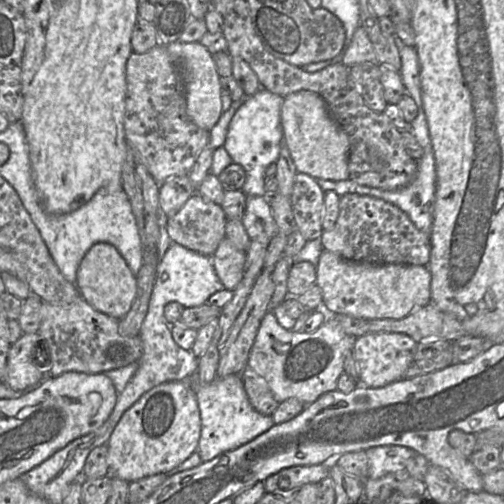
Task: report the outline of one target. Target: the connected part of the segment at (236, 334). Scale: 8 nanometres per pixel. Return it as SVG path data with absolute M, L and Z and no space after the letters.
M262 270L257 276L246 303L232 325L229 336L220 350L217 377L224 378L233 374L241 374L247 367L250 351L254 344L261 320L269 311L269 303L273 291L272 271Z

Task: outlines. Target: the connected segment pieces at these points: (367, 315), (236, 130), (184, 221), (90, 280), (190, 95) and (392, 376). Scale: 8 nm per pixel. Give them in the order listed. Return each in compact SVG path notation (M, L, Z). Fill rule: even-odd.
M325 249L316 266L316 285L322 291L322 309L328 315L346 314L360 319L402 319L431 302L430 282L431 273L425 265L352 261Z
M260 89L238 108L228 127L223 148L227 151L233 163L244 168L246 179L241 189L246 195L264 196L266 194L265 170L276 163L283 143L280 109L283 97L266 89Z
M195 192L175 215L167 219L166 230L172 243L202 255L212 256L226 237L226 221L225 212L219 204L205 200Z
M97 242L82 258L76 273L76 287L93 308L122 319L130 310L136 296L137 280L119 251L107 242Z
M176 41L165 46L181 66L188 117L199 128L210 131L222 114L222 86L211 53L199 42L183 43Z
M377 332L354 338L353 356L362 385L378 388L404 378L415 354L416 346L416 341L403 333Z

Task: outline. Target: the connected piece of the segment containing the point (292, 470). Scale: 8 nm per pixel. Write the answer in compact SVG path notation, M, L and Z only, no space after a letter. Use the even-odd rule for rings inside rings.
M322 464L294 466L268 477L264 489L266 493L288 494L305 484L318 484L329 475L330 470Z

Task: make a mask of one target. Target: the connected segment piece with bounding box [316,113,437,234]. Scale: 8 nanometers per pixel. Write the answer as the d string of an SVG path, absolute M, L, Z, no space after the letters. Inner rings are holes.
M418 113L416 118L407 125L407 128L416 137L417 141L423 149L422 157L417 160L416 175L408 185L396 190L389 191L380 188L360 185L350 179L334 181L318 178L316 179L316 181L324 192L335 191L339 196L347 193L356 193L359 195L376 197L386 202L389 202L405 212L410 220L413 222L413 224L420 231L430 234L433 223L433 210L435 203L437 176L433 147L431 143L431 138L428 134L427 126L425 126L424 113Z

